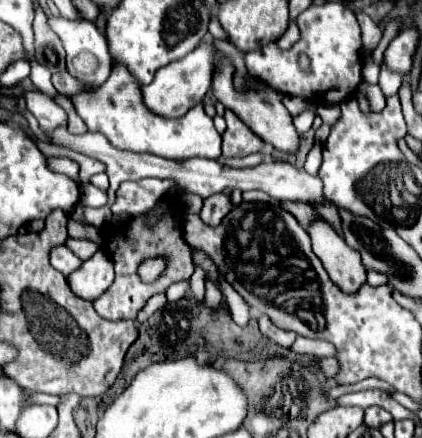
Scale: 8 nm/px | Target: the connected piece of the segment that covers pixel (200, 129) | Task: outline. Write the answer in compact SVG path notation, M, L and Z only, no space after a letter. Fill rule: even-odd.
M114 67L110 79L94 89L92 93L80 93L72 97L76 113L88 125L88 131L104 133L112 145L118 149L128 149L136 153L152 153L166 159L190 159L190 157L208 157L218 159L222 157L220 135L212 123L212 119L204 113L202 105L196 105L180 119L162 119L150 113L140 95L140 85L124 67Z

